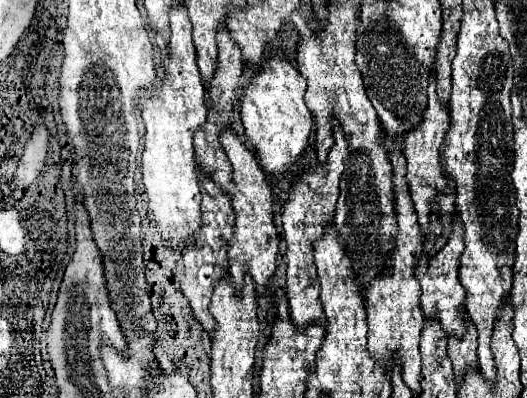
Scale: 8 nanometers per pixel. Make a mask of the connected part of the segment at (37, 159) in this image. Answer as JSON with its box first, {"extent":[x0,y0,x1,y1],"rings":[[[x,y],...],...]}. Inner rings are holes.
{"extent":[16,124,49,186],"rings":[[[39,124],[33,130],[33,134],[29,136],[25,152],[19,162],[19,168],[16,170],[17,178],[21,178],[25,182],[25,186],[41,172],[41,168],[47,160],[47,152],[49,152],[49,132],[47,132],[45,124]]]}

